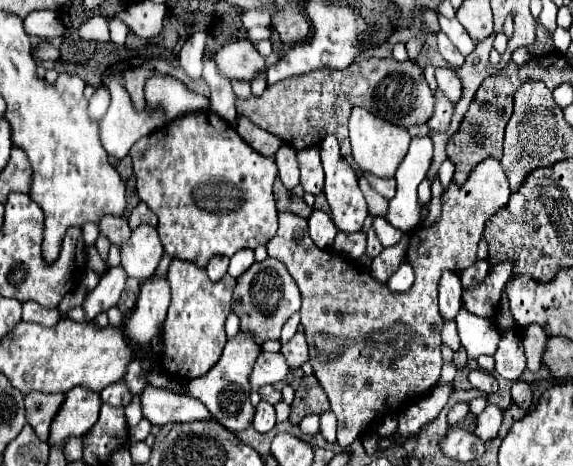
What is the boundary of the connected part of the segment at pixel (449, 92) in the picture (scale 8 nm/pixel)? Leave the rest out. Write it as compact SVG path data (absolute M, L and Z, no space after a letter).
M435 69L435 79L437 79L441 93L451 103L457 103L459 95L461 95L461 87L459 87L459 81L455 79L455 71L453 69Z

